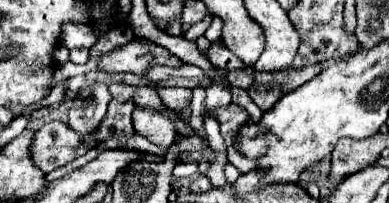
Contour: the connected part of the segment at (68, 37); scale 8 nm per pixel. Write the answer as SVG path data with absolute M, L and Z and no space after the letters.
M65 24L61 34L61 44L69 50L81 50L81 48L93 48L97 44L97 34L91 26L77 26L77 24Z

